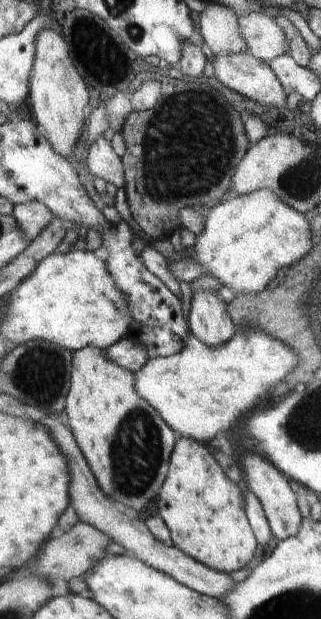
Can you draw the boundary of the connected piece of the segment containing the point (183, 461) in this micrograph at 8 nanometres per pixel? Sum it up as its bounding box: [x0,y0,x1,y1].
[157,436,259,572]

